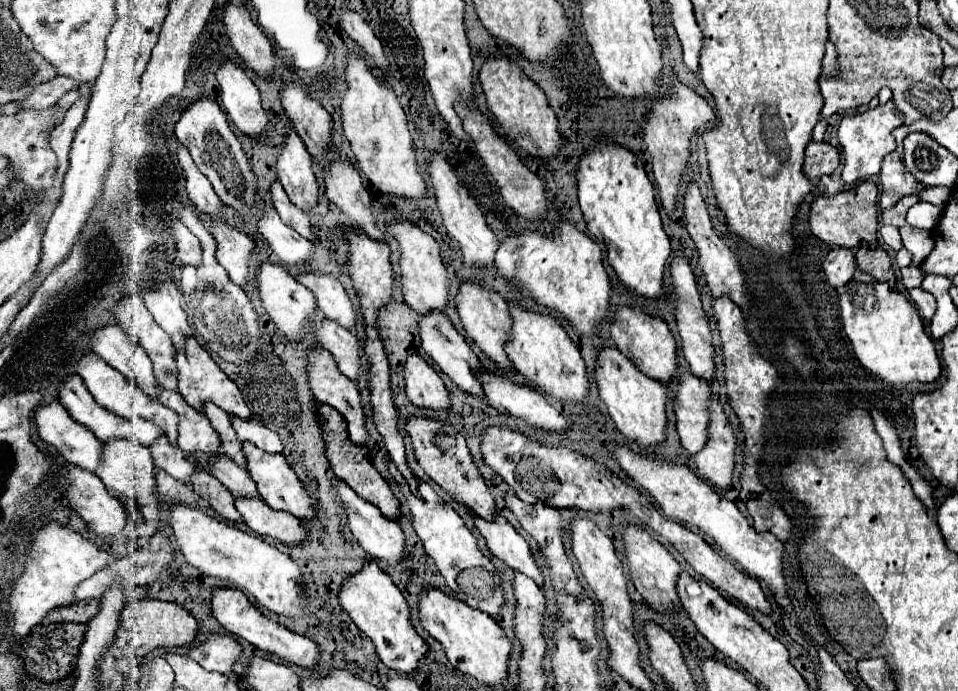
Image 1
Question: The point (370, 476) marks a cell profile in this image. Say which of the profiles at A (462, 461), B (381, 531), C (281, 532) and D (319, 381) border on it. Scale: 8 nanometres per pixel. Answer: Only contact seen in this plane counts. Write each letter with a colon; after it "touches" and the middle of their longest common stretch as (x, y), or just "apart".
A: apart
B: touches (364, 499)
C: apart
D: touches (345, 422)

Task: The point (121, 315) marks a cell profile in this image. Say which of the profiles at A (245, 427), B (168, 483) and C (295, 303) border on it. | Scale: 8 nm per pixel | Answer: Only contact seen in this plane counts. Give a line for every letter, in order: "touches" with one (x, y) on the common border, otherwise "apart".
A: apart
B: apart
C: apart

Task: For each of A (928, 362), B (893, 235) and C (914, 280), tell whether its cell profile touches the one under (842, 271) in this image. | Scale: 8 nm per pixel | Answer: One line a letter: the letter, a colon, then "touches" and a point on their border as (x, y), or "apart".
A: touches (849, 280)
B: apart
C: apart

